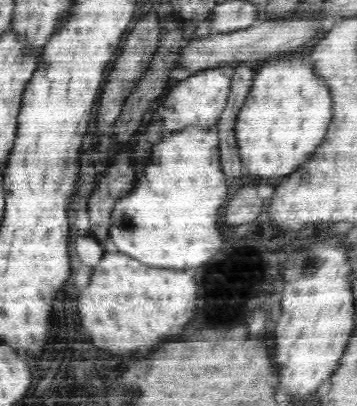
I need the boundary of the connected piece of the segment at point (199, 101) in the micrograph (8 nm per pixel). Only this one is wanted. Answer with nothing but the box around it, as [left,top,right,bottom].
[157,65,233,135]

